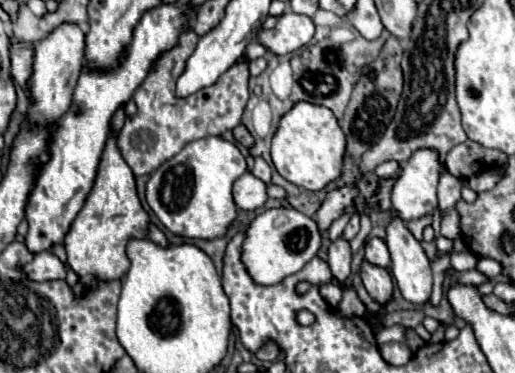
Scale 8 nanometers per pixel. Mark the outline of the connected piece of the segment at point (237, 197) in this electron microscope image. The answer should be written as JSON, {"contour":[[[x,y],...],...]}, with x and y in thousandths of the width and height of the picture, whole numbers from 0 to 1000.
{"contour":[[[485,461],[470,466],[470,477],[462,477],[454,488],[454,542],[462,558],[501,563],[517,547],[517,536],[520,536],[517,493],[509,483],[493,477]]]}

